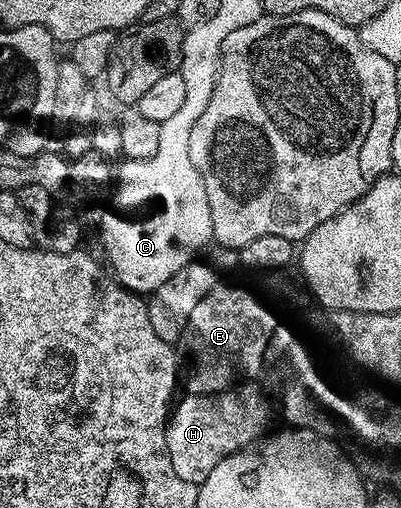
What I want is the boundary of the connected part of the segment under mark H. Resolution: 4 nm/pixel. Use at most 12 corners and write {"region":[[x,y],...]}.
{"region":[[253,384],[190,394],[165,427],[171,468],[199,484],[270,433]]}

